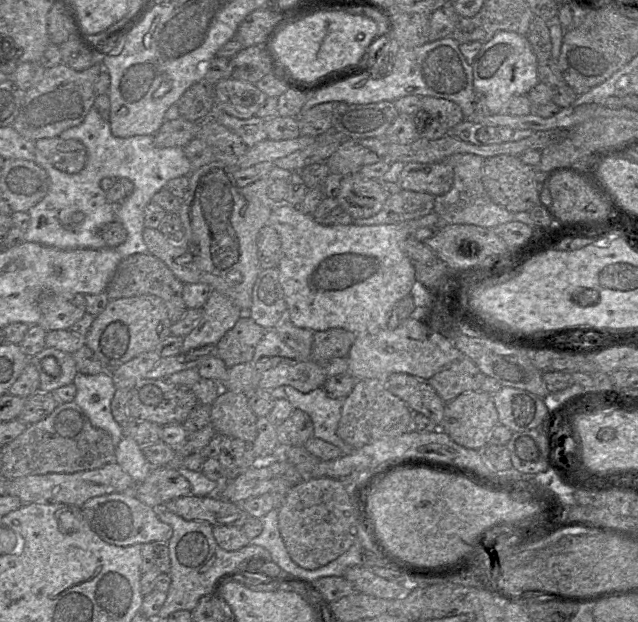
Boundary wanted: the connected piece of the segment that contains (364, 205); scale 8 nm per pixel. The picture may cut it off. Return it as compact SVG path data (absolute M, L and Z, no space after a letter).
M353 173L342 177L337 201L353 219L361 219L381 211L388 197L380 180Z

